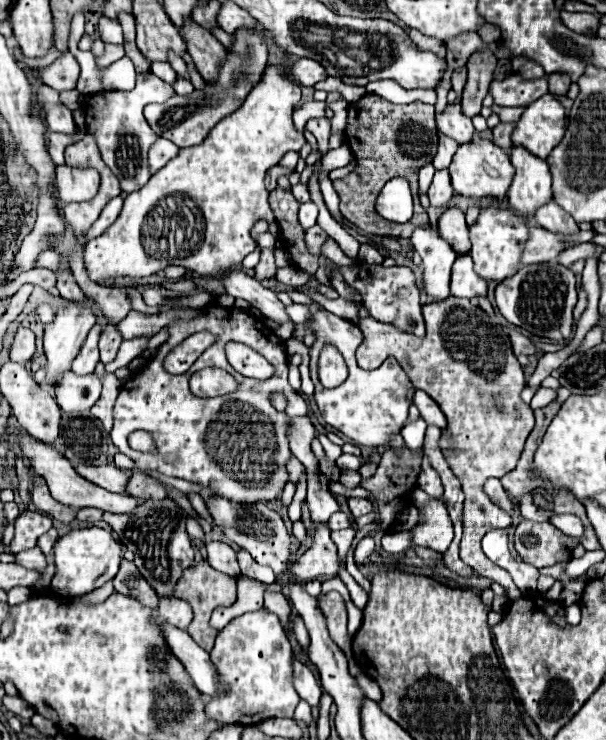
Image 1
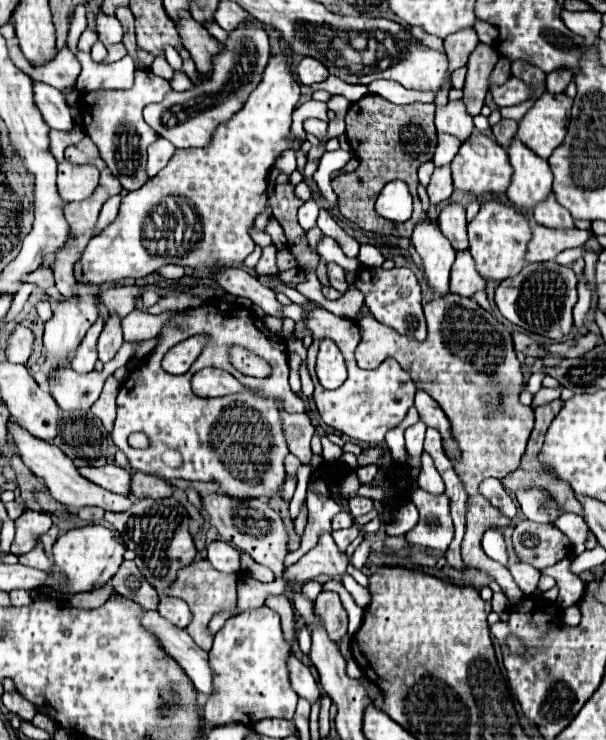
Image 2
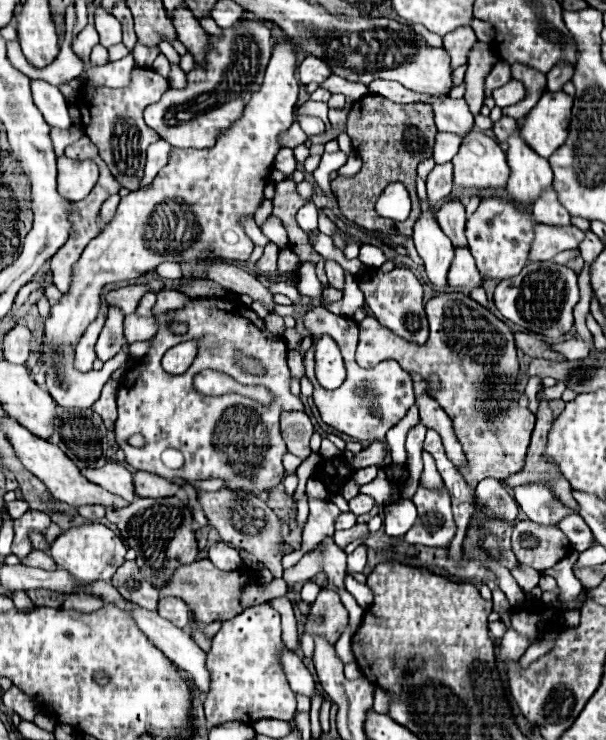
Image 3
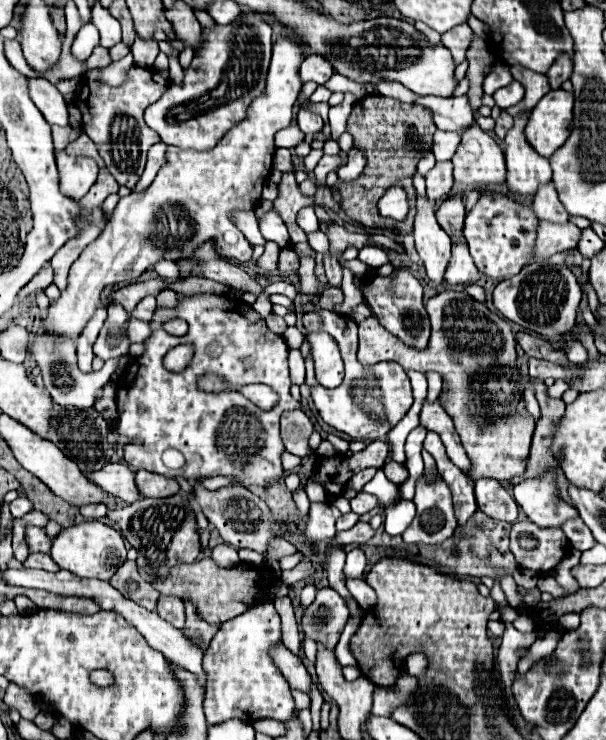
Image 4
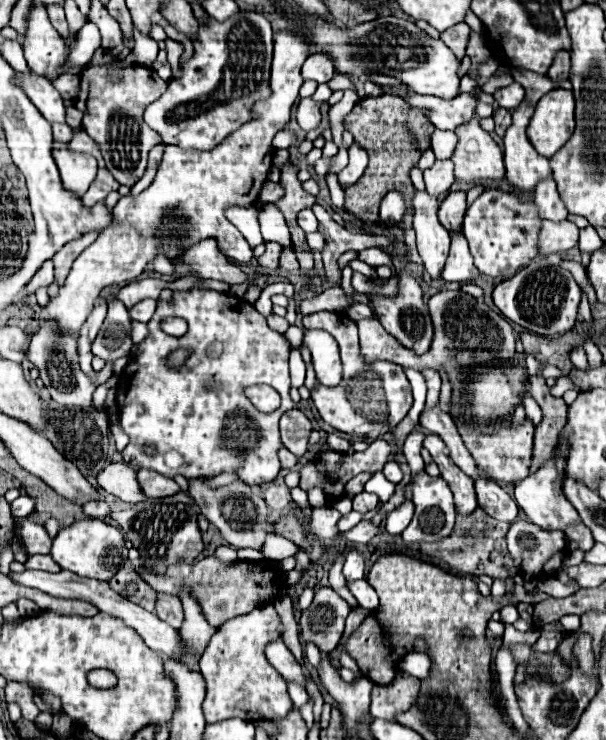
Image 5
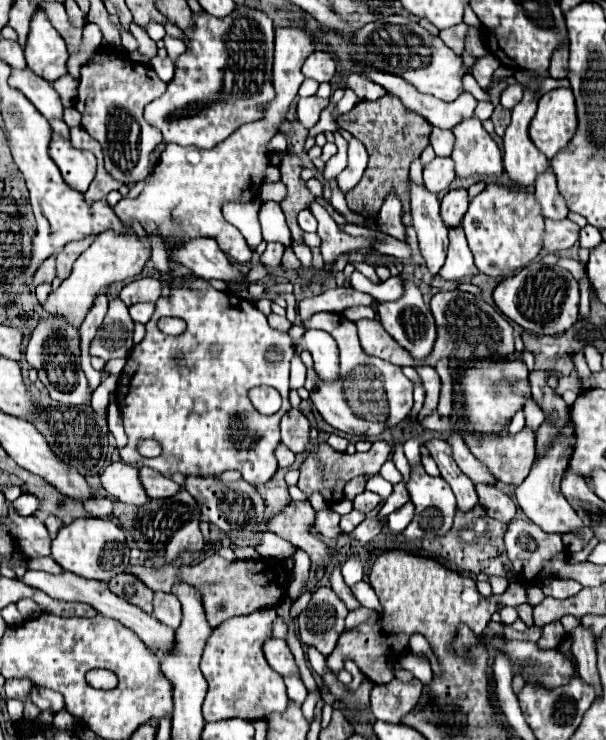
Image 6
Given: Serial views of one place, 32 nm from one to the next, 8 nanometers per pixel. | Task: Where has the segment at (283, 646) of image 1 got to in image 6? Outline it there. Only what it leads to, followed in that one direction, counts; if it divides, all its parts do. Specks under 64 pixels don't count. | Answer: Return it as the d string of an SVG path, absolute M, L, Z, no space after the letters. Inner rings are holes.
M260 610L250 616L234 616L224 620L220 626L212 630L204 644L202 654L202 674L208 682L208 694L202 706L202 714L206 722L216 720L260 720L270 712L284 712L288 706L286 686L280 674L276 674L264 654L262 644L264 638L272 636L272 624L276 620L276 610Z

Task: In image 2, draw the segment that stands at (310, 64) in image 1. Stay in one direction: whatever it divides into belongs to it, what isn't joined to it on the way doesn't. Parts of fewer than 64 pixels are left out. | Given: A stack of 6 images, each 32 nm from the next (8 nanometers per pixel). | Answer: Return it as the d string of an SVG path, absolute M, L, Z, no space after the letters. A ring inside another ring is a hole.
M308 56L298 62L298 66L294 68L294 72L296 72L298 82L304 84L304 86L310 86L314 82L324 82L330 76L328 68L320 60L308 58Z

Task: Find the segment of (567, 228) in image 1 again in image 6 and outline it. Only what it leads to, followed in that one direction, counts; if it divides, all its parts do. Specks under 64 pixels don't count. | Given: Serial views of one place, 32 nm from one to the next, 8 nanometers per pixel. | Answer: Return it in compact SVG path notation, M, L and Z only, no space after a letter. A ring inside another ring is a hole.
M548 166L542 174L538 174L536 184L534 184L534 194L542 206L544 218L566 218L568 208L556 188L556 174L552 166Z

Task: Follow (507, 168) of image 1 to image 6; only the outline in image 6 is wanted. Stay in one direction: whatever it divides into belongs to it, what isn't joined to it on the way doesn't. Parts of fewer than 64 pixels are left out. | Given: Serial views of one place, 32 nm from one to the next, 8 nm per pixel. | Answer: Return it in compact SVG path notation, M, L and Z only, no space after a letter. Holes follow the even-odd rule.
M464 118L452 128L456 136L452 148L452 160L456 162L458 176L500 176L502 174L502 156L496 142L482 128L478 118Z

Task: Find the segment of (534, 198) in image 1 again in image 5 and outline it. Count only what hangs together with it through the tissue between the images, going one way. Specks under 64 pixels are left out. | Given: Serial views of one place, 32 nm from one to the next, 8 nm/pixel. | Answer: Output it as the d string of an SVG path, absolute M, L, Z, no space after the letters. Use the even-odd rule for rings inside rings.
M522 100L512 114L512 126L506 130L504 136L506 178L518 192L532 192L538 180L552 174L548 158L538 154L526 136L526 126L532 114L534 104Z

